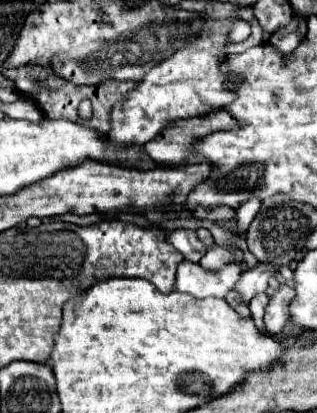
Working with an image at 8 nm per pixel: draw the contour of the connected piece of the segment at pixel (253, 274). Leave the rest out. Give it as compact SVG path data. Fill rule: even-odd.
M258 262L254 268L246 270L246 274L242 276L242 282L238 282L238 286L234 290L240 292L244 302L250 302L250 298L256 292L264 292L268 288L270 278L274 278L276 274L278 274L278 268L274 268L272 264Z

